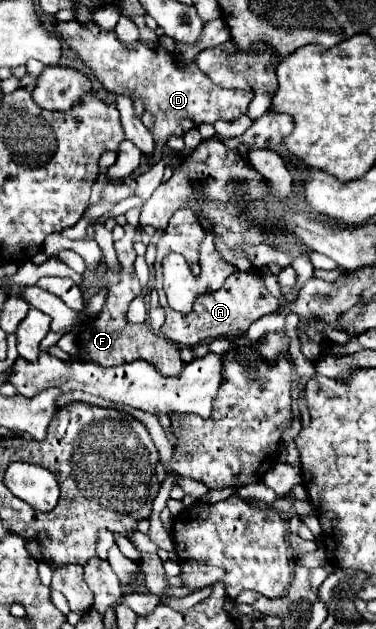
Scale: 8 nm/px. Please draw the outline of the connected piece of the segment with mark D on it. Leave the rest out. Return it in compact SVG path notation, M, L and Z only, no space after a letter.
M75 20L55 22L55 32L109 92L125 92L131 98L143 100L145 110L149 110L155 118L153 136L159 146L165 146L169 134L183 136L187 130L197 128L203 122L213 124L215 120L229 122L239 118L253 98L253 92L247 90L223 90L215 86L195 68L195 64L187 70L179 70L161 46L147 48L137 42L135 48L123 48L123 44L115 40L113 32L105 32L97 24L95 28L79 28Z

